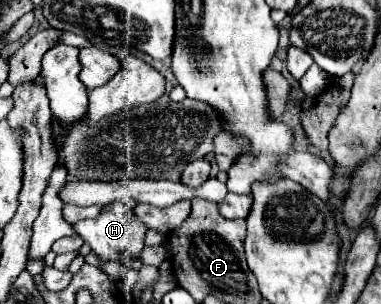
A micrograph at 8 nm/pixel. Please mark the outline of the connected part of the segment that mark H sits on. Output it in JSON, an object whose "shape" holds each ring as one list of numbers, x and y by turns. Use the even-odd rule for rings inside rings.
{"shape":[[114,201,114,203,104,205,102,207,102,213,98,217,78,221,74,225,74,229,92,247,92,251,98,257,104,257,108,261,118,261,122,251,132,251,138,257,142,253,142,249,144,249,144,233,146,233,146,227,144,227,142,221,138,221,138,217,134,215,134,211,130,211,130,209,126,209,122,205,122,201]]}

